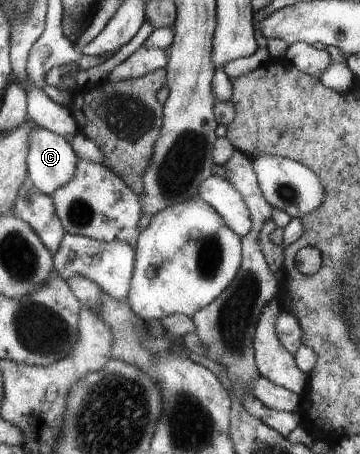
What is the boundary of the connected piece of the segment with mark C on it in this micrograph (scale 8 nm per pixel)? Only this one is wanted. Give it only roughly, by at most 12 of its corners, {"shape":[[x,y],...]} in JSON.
{"shape":[[28,131],[27,183],[44,195],[68,183],[78,158],[64,138]]}

